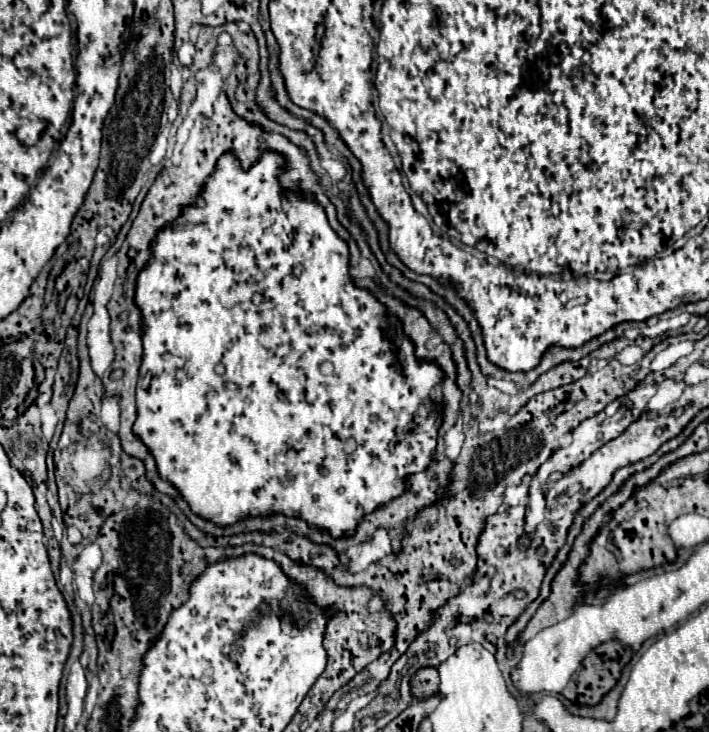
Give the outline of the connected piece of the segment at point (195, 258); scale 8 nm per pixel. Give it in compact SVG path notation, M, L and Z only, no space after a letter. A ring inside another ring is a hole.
M268 151L268 153L264 153L264 155L262 155L262 159L260 159L260 161L258 161L258 163L256 163L256 165L254 165L254 167L252 167L252 169L250 169L250 171L246 171L246 173L244 173L244 171L242 171L242 169L240 169L240 167L238 167L238 163L236 163L236 155L232 155L232 153L226 153L226 155L224 155L224 157L220 157L220 161L218 161L218 165L216 165L216 173L212 173L212 177L210 177L210 179L208 179L208 185L204 185L204 197L202 197L202 199L204 199L204 205L202 205L202 207L200 207L200 205L194 205L194 207L188 207L188 209L184 209L184 213L182 213L182 215L180 215L180 217L178 217L178 219L176 219L176 221L174 221L174 223L172 223L172 225L166 225L166 227L164 227L164 229L162 229L162 231L160 231L160 233L158 233L158 237L156 237L156 243L154 243L154 247L152 247L152 255L154 255L154 259L152 259L152 261L150 261L150 263L148 263L148 265L146 265L146 269L144 269L144 273L140 273L140 277L138 277L138 283L136 283L136 303L138 303L138 305L140 305L140 311L142 311L142 323L144 323L144 335L142 335L142 341L144 341L144 357L142 357L142 367L140 367L140 379L138 379L138 387L136 387L136 405L138 405L138 419L136 419L136 425L134 425L134 429L136 429L136 435L138 435L138 437L140 437L140 439L142 439L142 441L144 441L144 443L146 443L146 445L148 445L148 449L150 449L150 451L152 451L152 455L154 455L154 459L156 459L156 465L158 465L158 471L160 471L160 475L162 475L162 477L164 477L164 479L168 479L168 481L170 481L170 483L174 483L174 485L176 485L176 487L178 487L178 489L180 489L180 493L182 493L182 495L184 495L184 499L186 499L186 501L188 501L188 503L190 503L190 507L192 507L192 511L194 511L194 513L198 513L198 515L202 515L202 517L206 517L206 519L210 519L210 521L214 521L214 523L216 523L216 525L222 525L222 527L226 527L226 525L232 525L232 523L234 523L234 521L238 521L238 519L244 519L244 517L248 517L248 515L268 515L268 513L296 513L296 515L300 515L300 517L304 517L304 519L306 519L306 521L308 521L308 523L310 523L310 525L320 525L320 527L324 527L324 529L328 529L328 531L330 531L330 533L332 533L332 537L344 537L344 535L348 535L348 533L352 533L352 529L356 529L356 525L358 525L358 521L360 521L360 517L364 517L364 513L370 513L370 511L372 511L372 509L376 509L376 505L384 505L384 501L390 501L390 499L392 499L392 497L398 497L398 495L400 495L400 493L402 493L402 491L404 491L404 475L408 475L408 473L418 473L418 471L424 471L424 469L426 469L426 467L428 467L428 465L430 465L430 461L432 461L432 455L434 455L434 447L436 447L436 433L438 433L438 427L440 427L440 423L442 423L442 419L440 419L440 409L438 409L438 407L434 407L434 403L432 403L432 401L430 401L430 389L432 389L432 387L434 387L434 385L438 385L438 383L440 383L440 379L442 379L442 371L440 371L440 369L438 369L438 367L436 367L436 365L430 365L430 363L422 363L422 361L420 361L420 363L418 363L418 359L416 359L416 357L414 357L414 345L412 345L412 343L410 343L410 341L408 341L408 339L406 339L406 337L404 337L404 335L402 335L402 327L400 327L400 323L398 323L398 321L396 321L396 319L388 319L388 315L386 315L386 307L384 307L384 305L380 305L380 303L378 303L378 301L376 301L376 299L374 299L374 297L372 297L372 295L370 295L370 293L368 293L368 291L364 291L364 289L358 289L358 287L356 287L356 285L354 285L354 283L352 283L352 279L350 279L350 265L348 265L348 247L346 247L346 243L344 243L344 241L342 241L342 239L340 239L340 237L338 237L338 235L336 235L336 233L334 233L334 231L332 231L332 227L330 227L330 225L328 225L328 219L326 219L326 213L324 213L324 209L322 209L322 207L320 207L320 205L318 205L318 203L314 203L314 199L312 199L312 197L304 197L304 195L300 195L300 193L294 193L294 195L292 195L292 197L290 197L290 209L284 209L284 205L286 205L286 203L284 203L284 197L286 197L286 191L284 191L284 189L282 189L282 187L280 187L280 183L278 183L278 175L280 175L280 173L282 173L282 169L284 169L284 159L282 159L282 155L278 155L278 153L276 153L276 151ZM400 341L404 341L404 345L412 345L412 349L402 349L402 351L398 351L398 349L400 349ZM352 437L354 437L354 441L356 441L356 445L358 445L358 447L356 447L356 451L354 451L354 453L352 453L352 455L344 455L344 451L342 451L342 447L344 447L344 443L346 443L346 441L348 441L348 439L352 439Z

